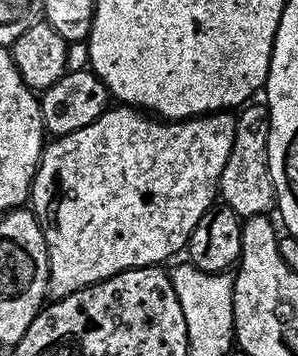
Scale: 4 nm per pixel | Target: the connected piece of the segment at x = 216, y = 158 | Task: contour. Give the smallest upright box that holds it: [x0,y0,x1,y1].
[29,106,236,300]

